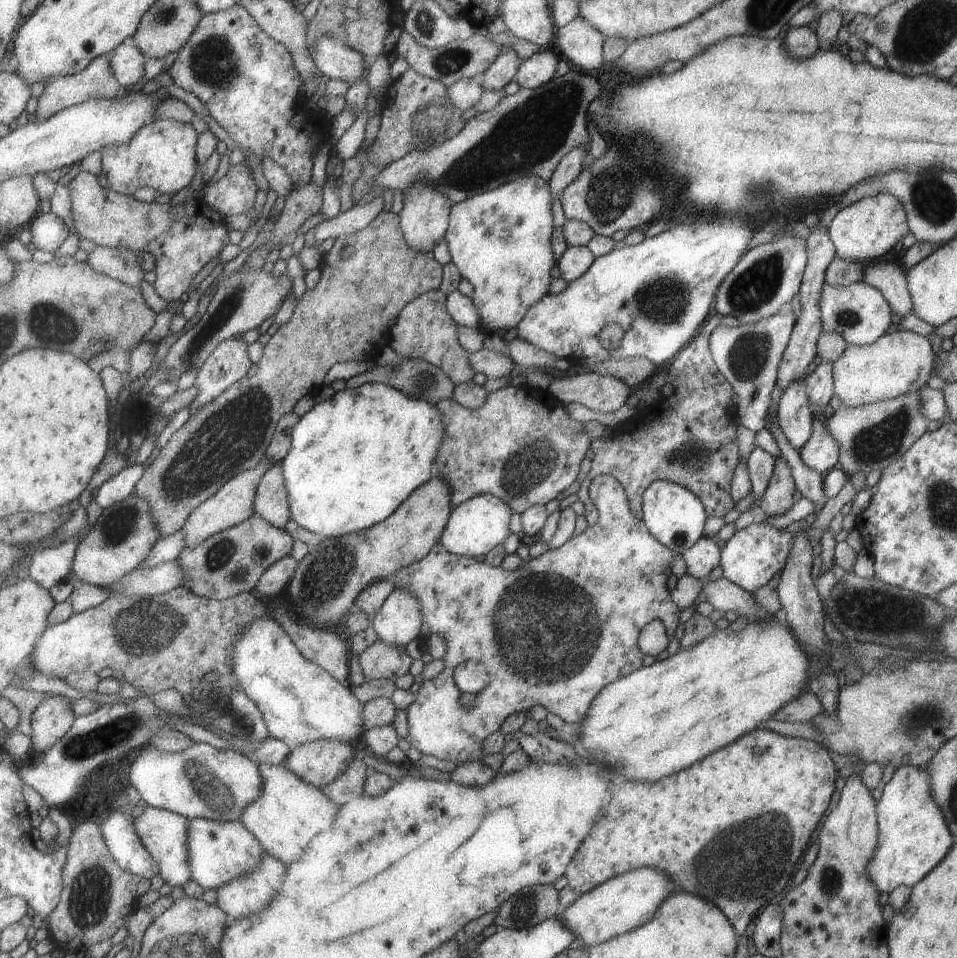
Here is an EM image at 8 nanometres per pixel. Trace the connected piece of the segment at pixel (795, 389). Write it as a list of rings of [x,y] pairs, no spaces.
[[[805,378],[792,382],[790,388],[783,392],[778,404],[778,424],[784,436],[788,438],[790,446],[794,446],[796,452],[800,452],[812,435],[814,423],[810,402],[806,396]]]

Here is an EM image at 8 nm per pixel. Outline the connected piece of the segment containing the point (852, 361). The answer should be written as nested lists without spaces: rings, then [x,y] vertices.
[[[892,329],[874,344],[846,346],[846,351],[832,364],[834,396],[848,408],[897,398],[927,385],[935,360],[928,336]]]

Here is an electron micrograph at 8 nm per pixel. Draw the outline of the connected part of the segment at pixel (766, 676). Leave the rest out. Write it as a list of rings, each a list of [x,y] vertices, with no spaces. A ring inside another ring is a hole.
[[[782,610],[774,614],[772,618],[764,618],[764,620],[758,620],[758,622],[751,620],[742,630],[736,630],[736,632],[716,628],[714,634],[710,634],[702,642],[694,644],[692,648],[679,649],[675,655],[666,660],[656,661],[652,666],[644,666],[642,670],[636,670],[634,673],[607,685],[598,694],[597,700],[593,702],[589,716],[582,722],[582,728],[580,728],[582,746],[586,746],[590,750],[590,754],[594,754],[594,758],[602,758],[602,762],[606,762],[608,766],[618,766],[618,770],[622,770],[622,774],[626,774],[628,780],[658,782],[664,776],[670,776],[678,770],[684,770],[686,766],[692,766],[696,760],[702,760],[710,752],[714,752],[722,746],[728,746],[730,742],[740,738],[744,732],[750,732],[760,722],[768,720],[772,714],[775,715],[779,710],[783,710],[788,702],[792,702],[794,698],[800,696],[803,687],[810,682],[810,662],[814,661],[815,659],[810,658],[810,654],[806,654],[806,650],[802,648],[802,642],[798,642],[798,638],[794,638],[794,632],[787,624]]]

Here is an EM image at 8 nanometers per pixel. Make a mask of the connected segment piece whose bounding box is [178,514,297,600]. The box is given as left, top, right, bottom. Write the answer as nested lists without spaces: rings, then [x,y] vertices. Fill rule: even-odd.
[[[257,514],[239,526],[208,538],[200,546],[196,546],[196,549],[186,546],[178,558],[186,568],[184,587],[196,592],[198,596],[214,600],[230,599],[252,592],[260,585],[268,568],[292,554],[296,541],[286,528],[278,528]]]

